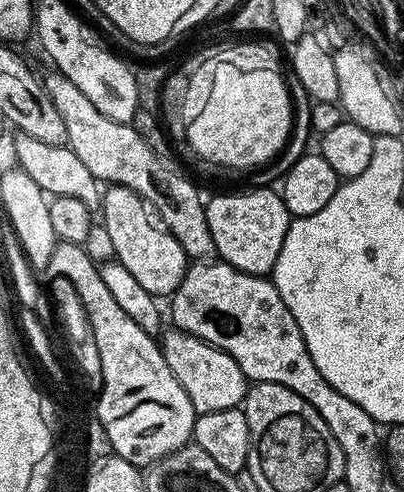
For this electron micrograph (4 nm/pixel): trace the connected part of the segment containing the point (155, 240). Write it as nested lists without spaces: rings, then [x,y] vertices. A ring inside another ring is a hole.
[[[106,186],[101,196],[99,219],[115,245],[116,262],[123,264],[147,293],[158,297],[172,296],[185,276],[187,256],[175,236],[155,222],[145,200],[126,187]]]

